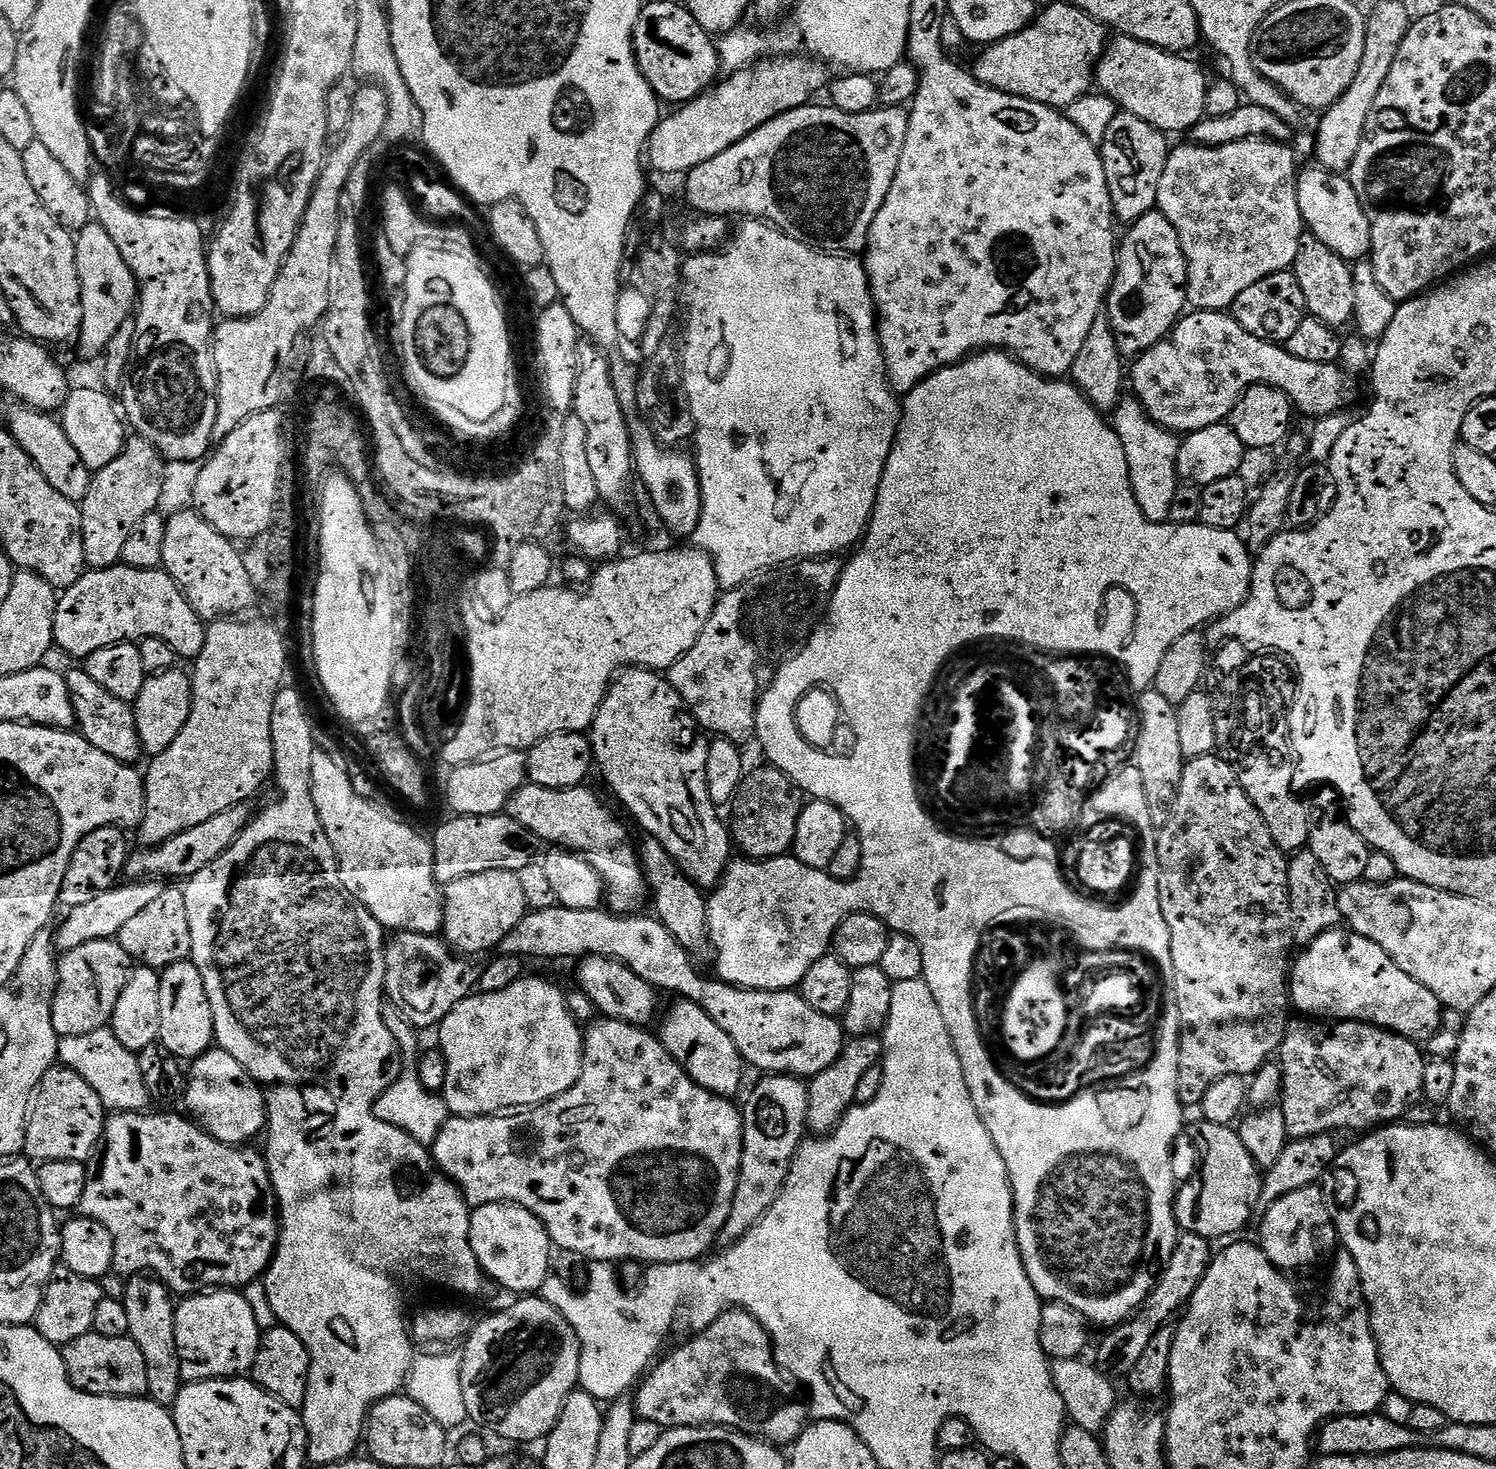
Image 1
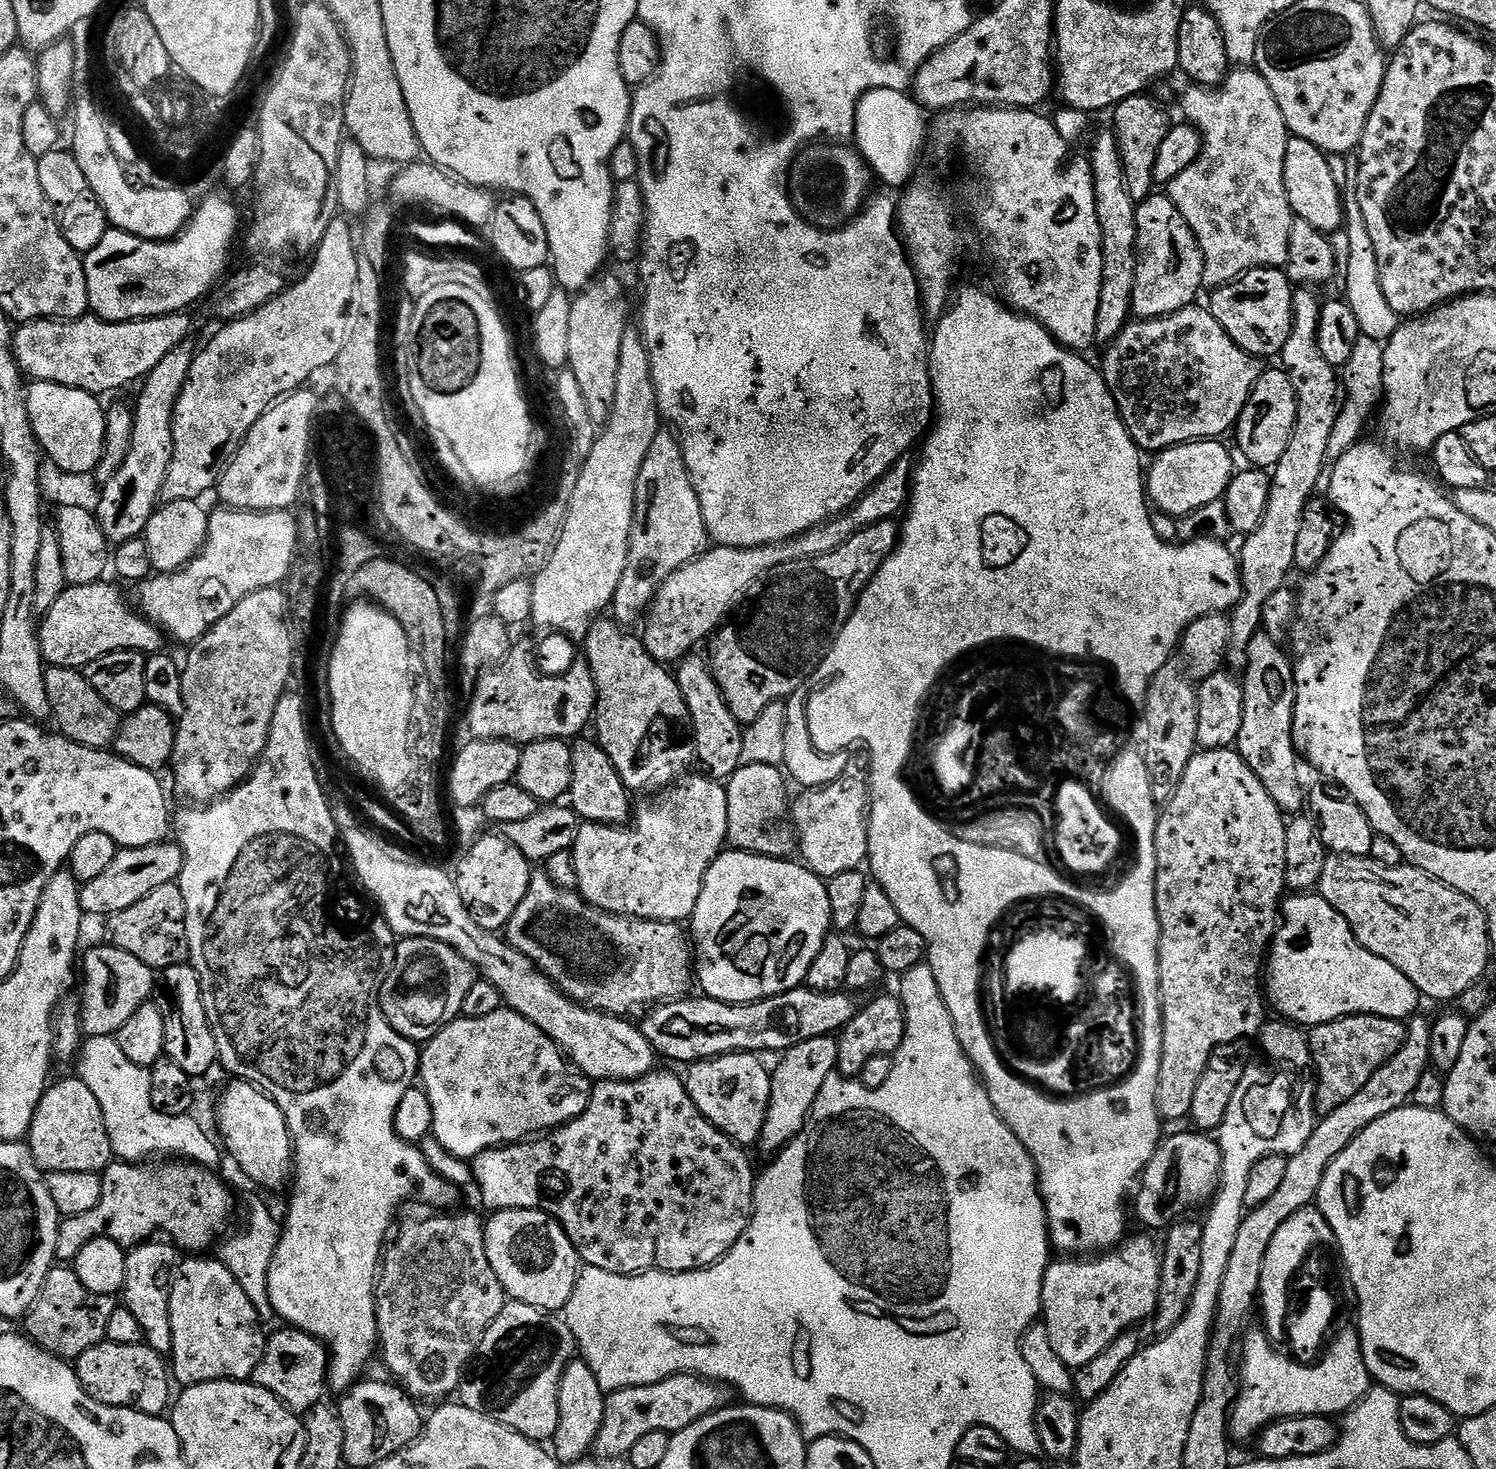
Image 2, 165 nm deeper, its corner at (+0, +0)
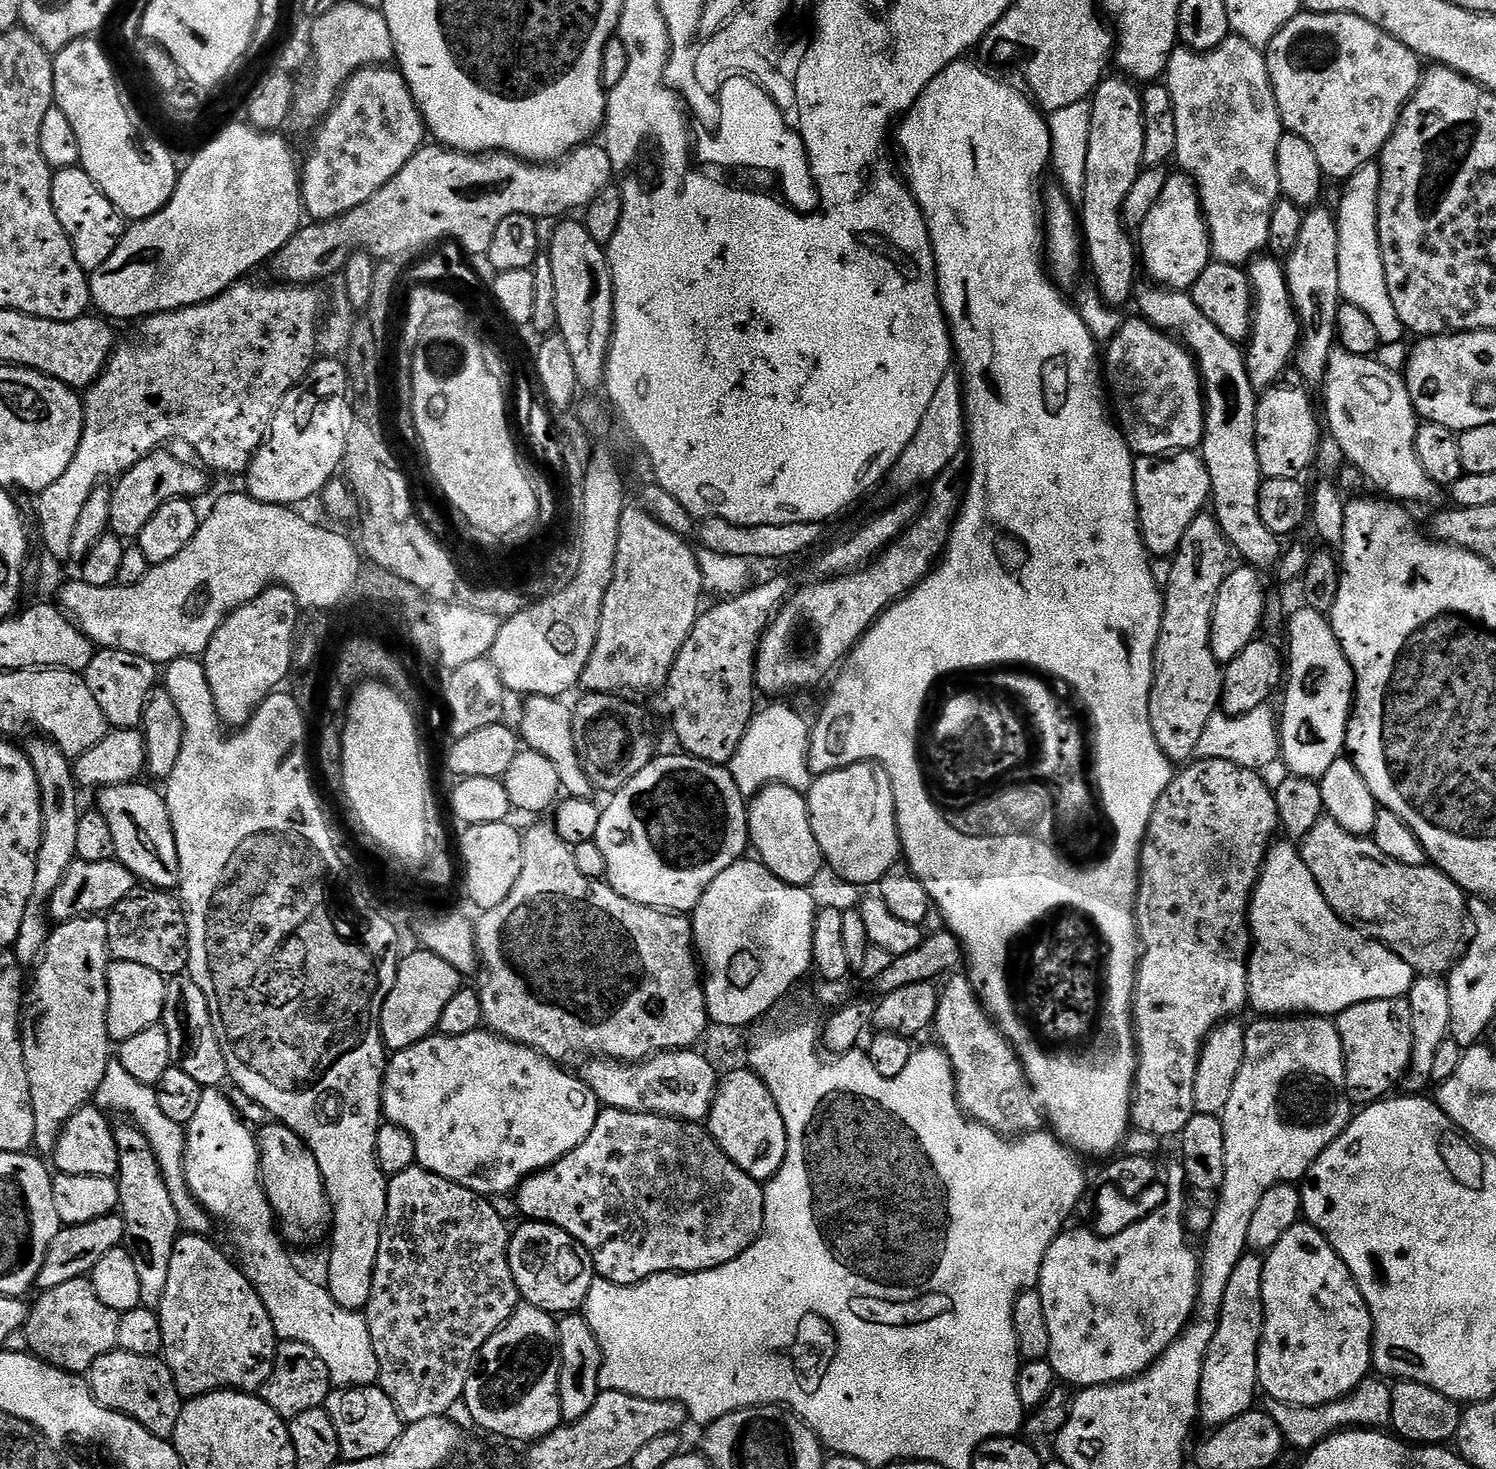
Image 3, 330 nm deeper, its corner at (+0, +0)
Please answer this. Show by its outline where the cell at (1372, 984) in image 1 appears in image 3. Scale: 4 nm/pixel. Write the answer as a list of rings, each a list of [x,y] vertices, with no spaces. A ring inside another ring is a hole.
[[[1292,842],[1280,843],[1273,843],[1268,850],[1264,869],[1252,894],[1252,906],[1248,910],[1252,933],[1252,950],[1248,958],[1248,1002],[1251,1011],[1264,1018],[1276,1018],[1281,1014],[1335,1018],[1355,1004],[1407,997],[1417,973],[1386,944],[1369,940],[1363,932],[1345,924],[1326,902],[1322,890],[1318,890],[1318,882],[1314,882],[1314,874],[1310,874],[1301,858],[1299,847]]]

